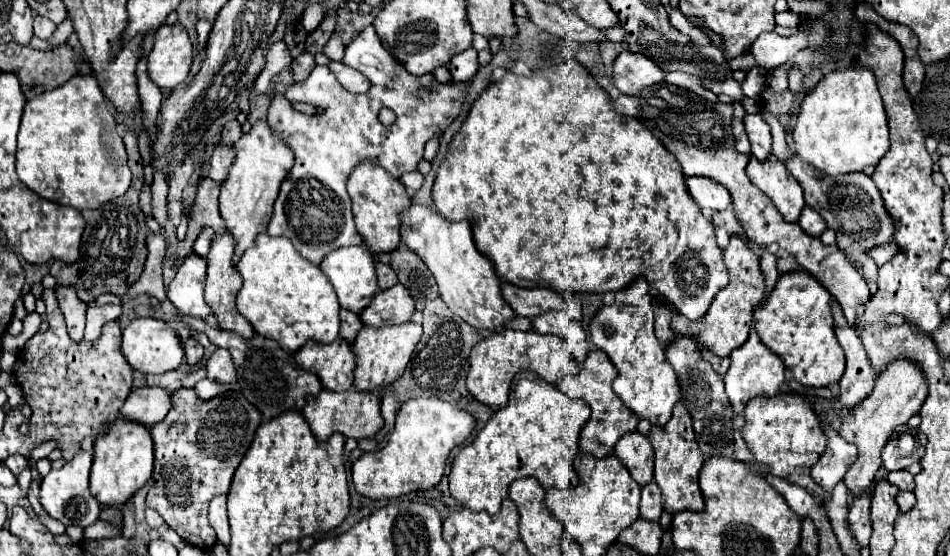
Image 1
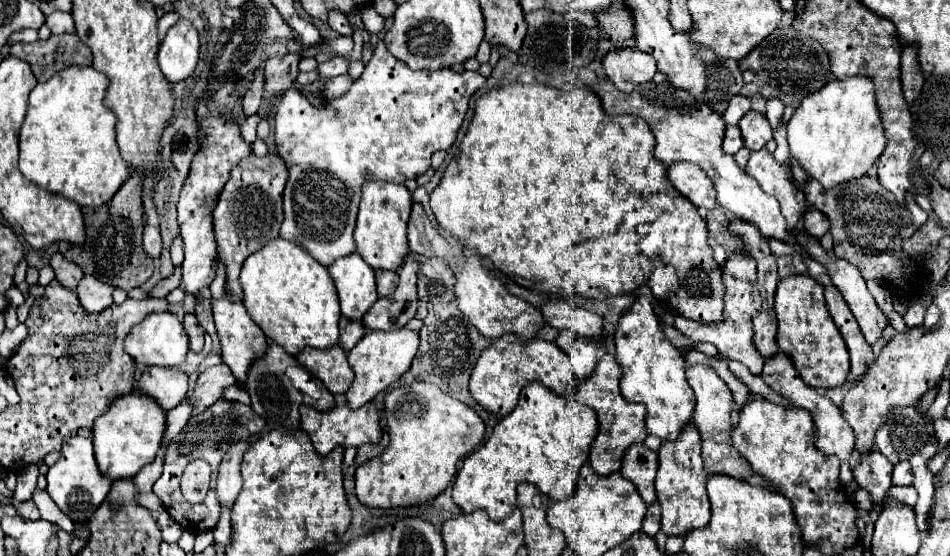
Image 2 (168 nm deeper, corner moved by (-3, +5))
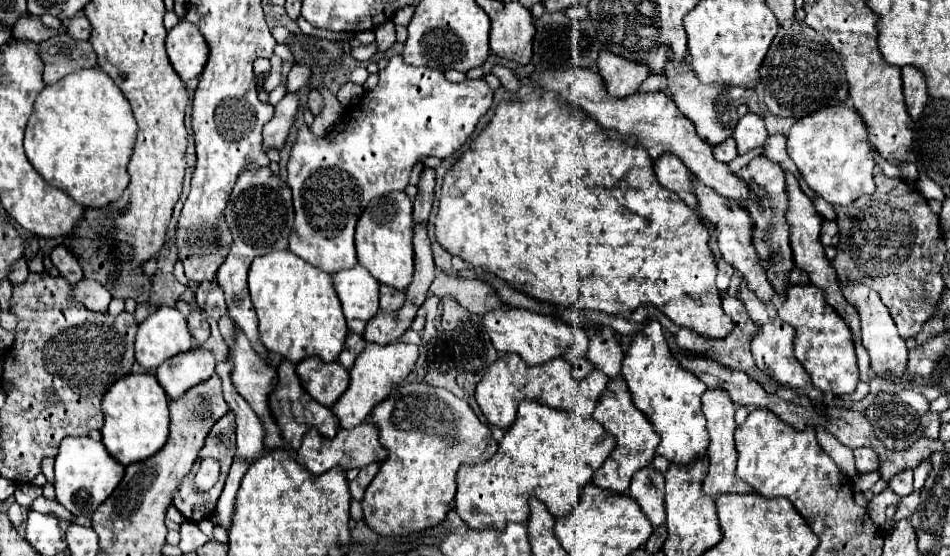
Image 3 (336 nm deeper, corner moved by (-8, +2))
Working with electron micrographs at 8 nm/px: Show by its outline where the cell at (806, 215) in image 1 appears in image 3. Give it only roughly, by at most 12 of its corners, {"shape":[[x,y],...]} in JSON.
{"shape":[[823,221],[821,243],[837,245],[839,229],[835,221]]}

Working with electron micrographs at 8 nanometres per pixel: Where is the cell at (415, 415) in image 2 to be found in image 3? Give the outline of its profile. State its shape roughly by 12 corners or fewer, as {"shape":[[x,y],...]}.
{"shape":[[397,385],[363,495],[379,535],[441,523],[457,469],[497,451],[463,399]]}

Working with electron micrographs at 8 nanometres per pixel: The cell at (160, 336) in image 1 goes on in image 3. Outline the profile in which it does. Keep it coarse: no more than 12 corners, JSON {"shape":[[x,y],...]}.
{"shape":[[161,305],[139,323],[135,359],[147,371],[191,347],[187,319]]}

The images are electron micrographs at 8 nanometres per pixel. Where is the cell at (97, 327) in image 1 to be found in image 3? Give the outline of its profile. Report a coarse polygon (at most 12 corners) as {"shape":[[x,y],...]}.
{"shape":[[83,279],[73,295],[91,311],[107,311],[111,293],[97,281]]}

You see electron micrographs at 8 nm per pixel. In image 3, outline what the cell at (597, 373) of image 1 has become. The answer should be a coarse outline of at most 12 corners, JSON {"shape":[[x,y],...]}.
{"shape":[[621,375],[593,411],[615,449],[593,483],[625,493],[659,443]]}

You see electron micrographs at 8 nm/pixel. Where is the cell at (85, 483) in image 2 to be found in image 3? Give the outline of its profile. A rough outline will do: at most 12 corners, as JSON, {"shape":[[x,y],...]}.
{"shape":[[65,437],[57,501],[91,517],[125,467],[101,441]]}

